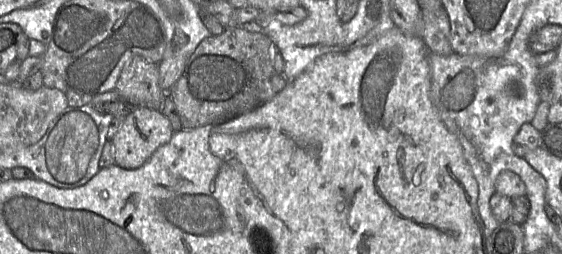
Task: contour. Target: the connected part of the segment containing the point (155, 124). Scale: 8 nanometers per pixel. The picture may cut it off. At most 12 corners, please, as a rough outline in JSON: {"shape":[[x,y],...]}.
{"shape":[[136,107],[111,140],[115,164],[142,166],[174,133]]}

